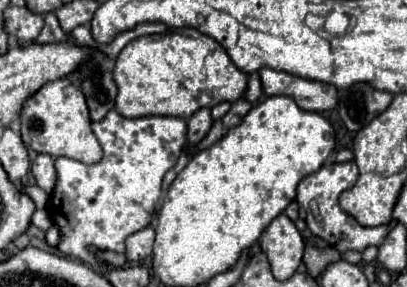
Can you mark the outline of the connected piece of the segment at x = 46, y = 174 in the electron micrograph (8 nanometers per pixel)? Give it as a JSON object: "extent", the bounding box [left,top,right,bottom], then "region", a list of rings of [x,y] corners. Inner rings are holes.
{"extent":[32,154,56,194],"region":[[[38,154],[38,158],[32,162],[32,174],[36,178],[36,184],[46,192],[52,194],[56,184],[56,168],[54,158],[48,154]]]}

